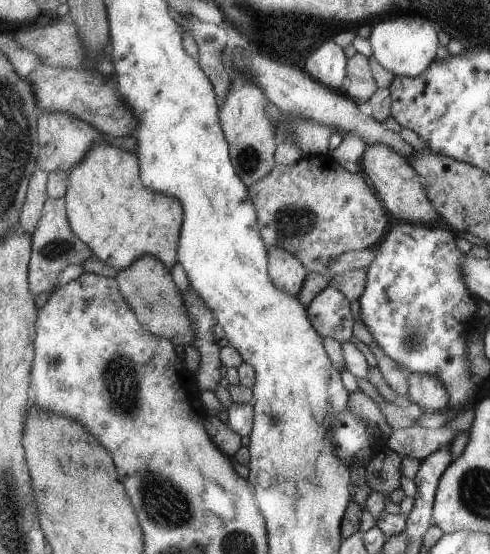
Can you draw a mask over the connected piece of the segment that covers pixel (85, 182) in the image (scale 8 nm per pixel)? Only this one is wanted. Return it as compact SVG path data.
M107 140L93 142L87 157L68 171L65 193L66 214L69 216L71 230L94 252L94 255L115 270L125 270L133 262L151 254L159 258L167 270L171 270L178 262L178 247L182 241L185 211L182 203L173 196L163 196L151 192L143 186L142 172L136 152L127 152L119 146L113 146Z

